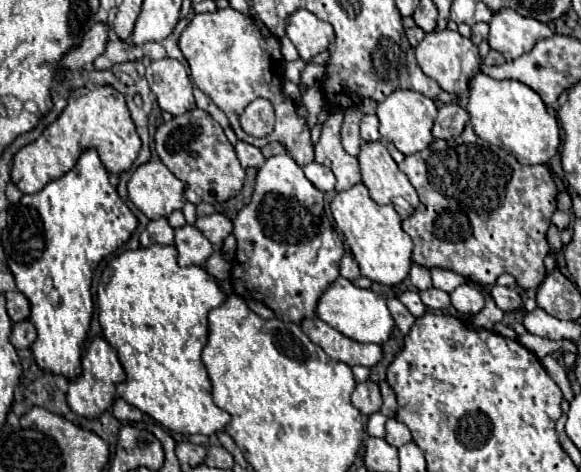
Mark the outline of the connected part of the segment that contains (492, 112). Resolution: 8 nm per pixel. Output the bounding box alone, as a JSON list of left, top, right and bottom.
[466,73,560,165]

